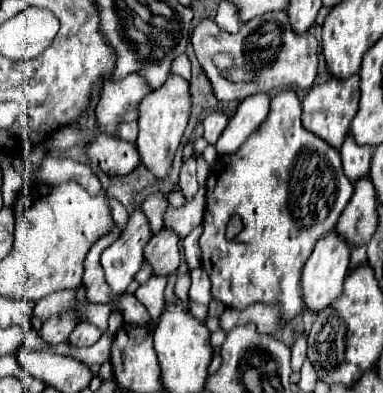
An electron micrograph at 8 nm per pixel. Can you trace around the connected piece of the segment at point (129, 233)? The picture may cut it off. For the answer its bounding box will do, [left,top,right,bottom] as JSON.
[100,214,152,334]

